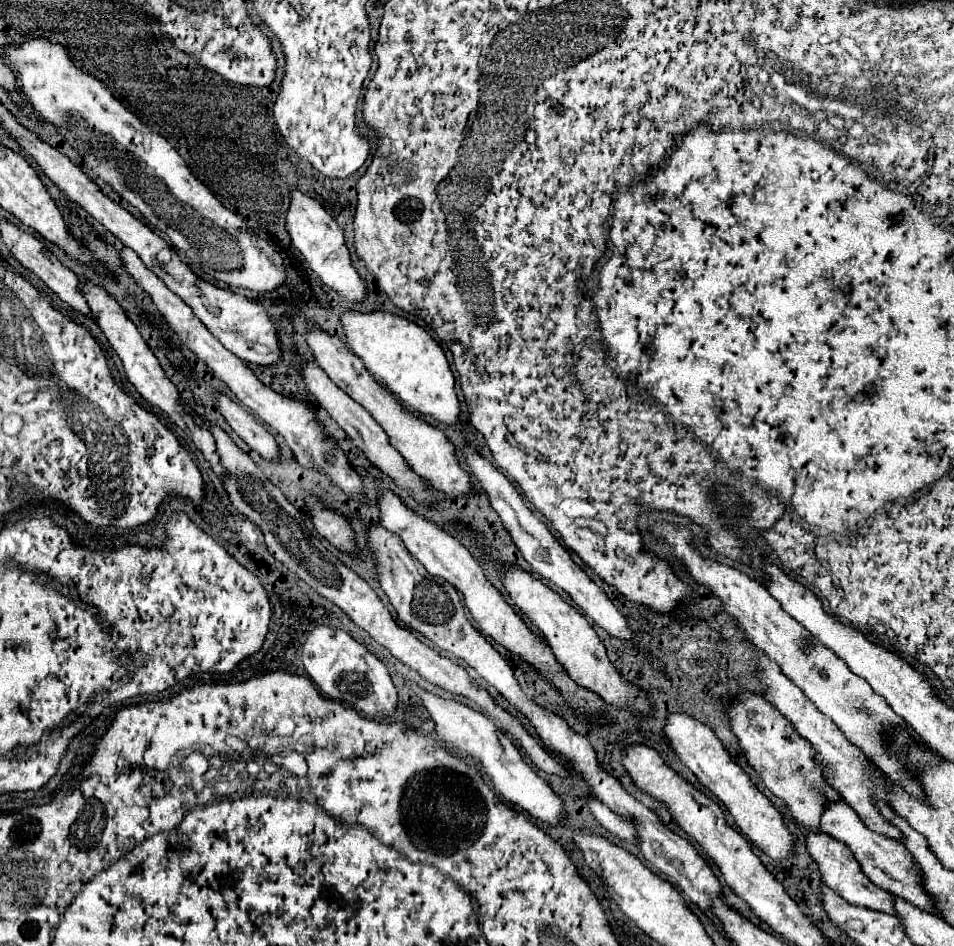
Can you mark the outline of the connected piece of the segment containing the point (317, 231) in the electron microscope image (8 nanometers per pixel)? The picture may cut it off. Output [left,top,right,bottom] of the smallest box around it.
[286,190,366,302]

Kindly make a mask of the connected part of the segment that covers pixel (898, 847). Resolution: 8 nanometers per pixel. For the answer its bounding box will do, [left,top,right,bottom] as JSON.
[820,800,938,914]

